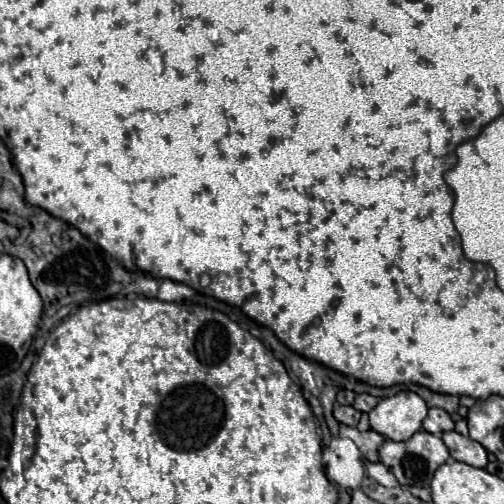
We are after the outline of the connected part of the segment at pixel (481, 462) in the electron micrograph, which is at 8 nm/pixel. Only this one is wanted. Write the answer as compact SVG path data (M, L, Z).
M455 430L445 432L443 442L449 448L451 458L455 458L459 462L465 462L465 464L471 464L475 468L485 468L487 466L487 450L479 442L467 438L467 436L461 436Z

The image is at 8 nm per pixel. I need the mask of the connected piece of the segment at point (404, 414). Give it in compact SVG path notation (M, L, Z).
M399 392L391 398L383 398L369 412L369 424L381 436L395 442L405 442L421 428L425 416L427 406L423 398L415 392Z

